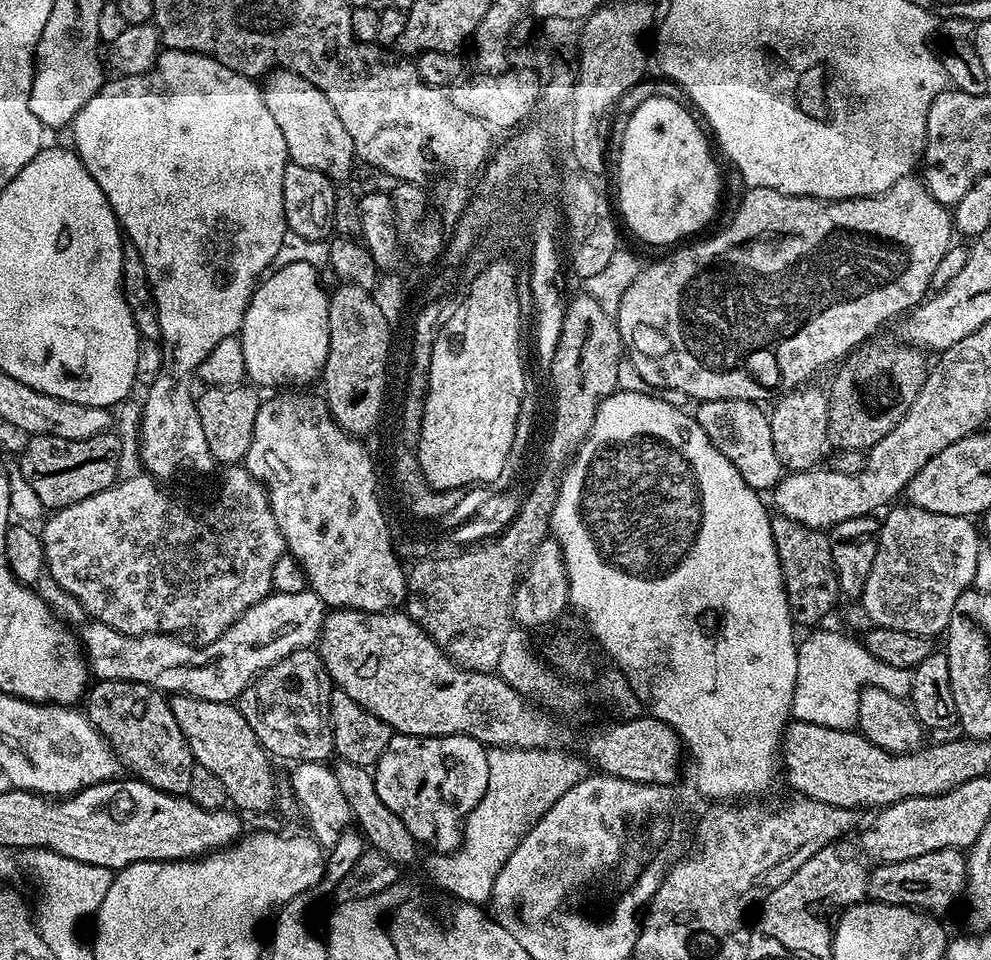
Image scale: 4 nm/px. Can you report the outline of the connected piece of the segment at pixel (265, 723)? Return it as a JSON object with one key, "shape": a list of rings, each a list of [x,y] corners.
{"shape":[[[315,647],[299,648],[274,662],[242,690],[238,707],[269,757],[291,762],[327,761],[333,755],[330,694],[332,679]]]}

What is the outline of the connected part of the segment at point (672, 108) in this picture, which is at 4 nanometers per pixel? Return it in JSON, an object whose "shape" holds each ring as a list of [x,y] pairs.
{"shape":[[[648,96],[644,100],[644,104],[640,104],[633,110],[633,116],[625,122],[624,137],[620,140],[618,151],[623,155],[623,173],[620,176],[618,191],[620,191],[620,212],[624,215],[624,220],[628,223],[628,228],[632,232],[636,232],[636,236],[640,240],[680,240],[684,236],[684,232],[696,232],[700,227],[707,226],[708,216],[712,216],[716,212],[716,164],[712,160],[708,160],[708,140],[704,136],[700,136],[700,132],[696,128],[692,128],[692,116],[688,112],[684,112],[684,108],[680,104],[671,104],[672,100],[666,96]]]}

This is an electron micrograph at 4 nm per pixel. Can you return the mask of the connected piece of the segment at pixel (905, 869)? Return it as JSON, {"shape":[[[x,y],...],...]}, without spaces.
{"shape":[[[957,848],[938,849],[916,858],[875,865],[869,871],[867,897],[875,903],[902,904],[942,916],[959,897],[963,897],[967,883],[968,863],[965,853]]]}

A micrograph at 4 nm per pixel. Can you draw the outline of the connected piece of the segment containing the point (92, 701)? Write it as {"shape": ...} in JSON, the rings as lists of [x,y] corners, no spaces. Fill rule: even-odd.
{"shape":[[[96,680],[86,692],[86,715],[93,728],[108,741],[121,765],[129,768],[131,775],[144,780],[172,796],[187,796],[190,790],[190,770],[193,766],[192,751],[174,718],[169,697],[161,689],[152,688],[142,682],[129,680]]]}

